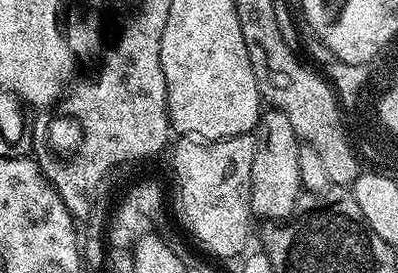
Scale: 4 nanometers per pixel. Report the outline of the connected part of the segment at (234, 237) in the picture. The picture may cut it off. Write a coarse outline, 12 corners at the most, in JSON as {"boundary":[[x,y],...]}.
{"boundary":[[254,134],[181,139],[173,177],[186,231],[244,254]]}

